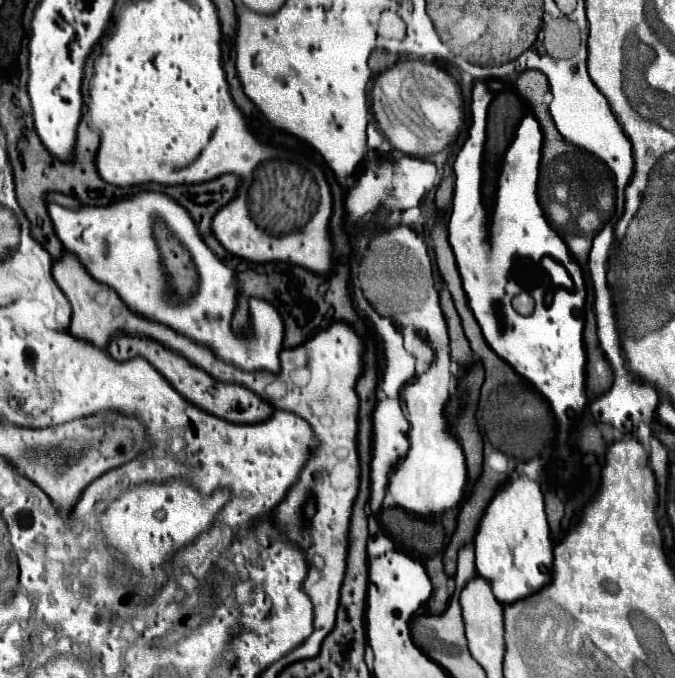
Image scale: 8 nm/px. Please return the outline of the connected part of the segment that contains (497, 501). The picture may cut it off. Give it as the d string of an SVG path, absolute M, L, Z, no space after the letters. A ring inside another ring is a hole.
M517 476L503 486L485 510L475 536L477 574L483 576L501 604L525 600L543 590L553 578L553 542L547 524L543 488L527 476Z

